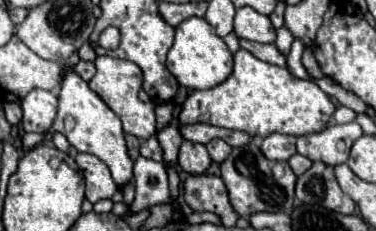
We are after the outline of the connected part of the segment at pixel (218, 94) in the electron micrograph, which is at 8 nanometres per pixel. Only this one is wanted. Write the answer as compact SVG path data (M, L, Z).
M239 49L233 57L233 73L223 83L211 89L189 91L187 99L181 103L181 125L209 123L259 137L267 137L271 133L299 137L305 133L317 133L327 127L333 117L335 105L331 103L329 95L317 87L317 83L299 79L289 69L265 63L245 49Z

